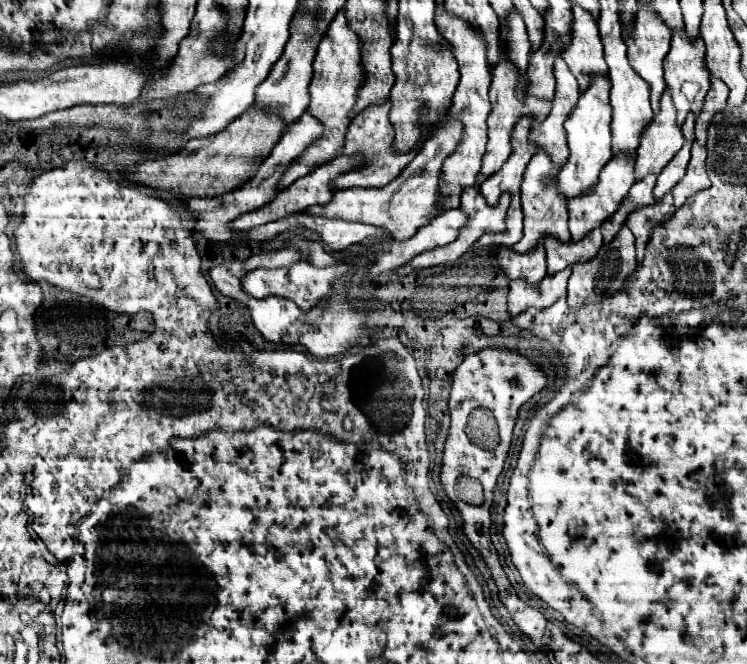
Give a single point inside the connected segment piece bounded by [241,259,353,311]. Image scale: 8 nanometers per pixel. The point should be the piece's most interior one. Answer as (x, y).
(306, 285)

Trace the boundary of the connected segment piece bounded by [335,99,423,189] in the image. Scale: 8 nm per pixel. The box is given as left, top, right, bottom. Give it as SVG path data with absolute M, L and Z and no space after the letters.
M387 99L381 105L369 105L367 109L363 109L359 115L355 115L355 119L351 121L351 133L347 133L347 149L343 149L345 155L353 155L353 153L361 153L367 163L359 173L345 173L343 177L337 177L335 189L345 189L345 187L385 187L391 179L395 179L401 169L419 153L421 145L423 145L423 137L421 141L409 149L409 151L397 151L393 147L395 141L395 127L389 121L389 111L393 107L393 101Z

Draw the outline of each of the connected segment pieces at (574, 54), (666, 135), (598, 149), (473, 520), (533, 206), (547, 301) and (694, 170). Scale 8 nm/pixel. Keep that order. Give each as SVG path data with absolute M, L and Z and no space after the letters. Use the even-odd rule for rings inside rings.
M573 5L571 13L571 39L563 49L563 59L571 73L575 73L579 89L583 89L583 85L587 85L587 73L607 73L607 63L603 59L603 45L595 17L579 5Z
M667 87L659 101L659 113L645 125L639 137L635 177L645 177L647 173L661 173L661 169L675 157L683 145L683 135L677 125L677 111L671 101L671 89Z
M589 75L589 87L579 95L579 101L565 121L567 131L567 147L569 157L559 171L559 189L567 193L567 199L575 197L575 193L583 193L587 185L595 185L595 177L599 169L613 157L611 149L611 105L609 105L609 81L605 75Z
M481 349L479 353L467 355L461 365L453 373L453 389L449 397L449 413L451 413L451 427L449 435L445 441L445 451L443 451L443 469L441 469L441 481L445 487L447 497L455 503L457 511L463 517L463 533L467 539L473 543L475 549L481 551L487 567L493 573L493 579L499 587L499 599L503 605L509 609L513 621L521 629L521 611L531 611L525 601L521 601L501 563L499 555L491 543L489 529L491 529L491 503L493 503L493 487L497 483L499 473L503 471L503 463L511 445L511 433L515 427L515 419L519 413L519 407L529 401L535 393L547 387L547 373L541 363L533 363L529 357L517 353L517 351L507 351L507 349ZM475 409L489 409L491 417L495 421L495 439L491 439L489 433L485 433L483 421L479 421L479 433L469 431L469 417ZM469 479L477 479L483 487L483 497L475 497L475 491L469 487Z
M539 149L527 169L525 169L525 177L523 177L523 185L521 185L521 199L523 199L523 215L525 215L525 231L523 231L523 239L519 243L513 245L513 251L517 253L525 253L527 249L535 247L535 241L539 237L545 237L547 233L559 237L561 241L569 239L569 209L567 209L567 199L559 193L557 189L557 179L549 179L553 173L555 165L551 161L551 157L547 155L547 151Z
M567 267L555 275L545 275L543 281L539 283L511 281L509 283L509 313L515 317L529 307L545 309L547 305L553 305L555 299L567 295L569 275L571 275L571 269Z
M693 141L691 161L687 165L687 173L671 189L671 195L675 197L675 207L683 205L683 201L687 201L687 197L691 197L693 193L709 187L709 175L707 175L707 167L705 167L705 157L707 157L707 149L703 145L699 145L697 141Z

